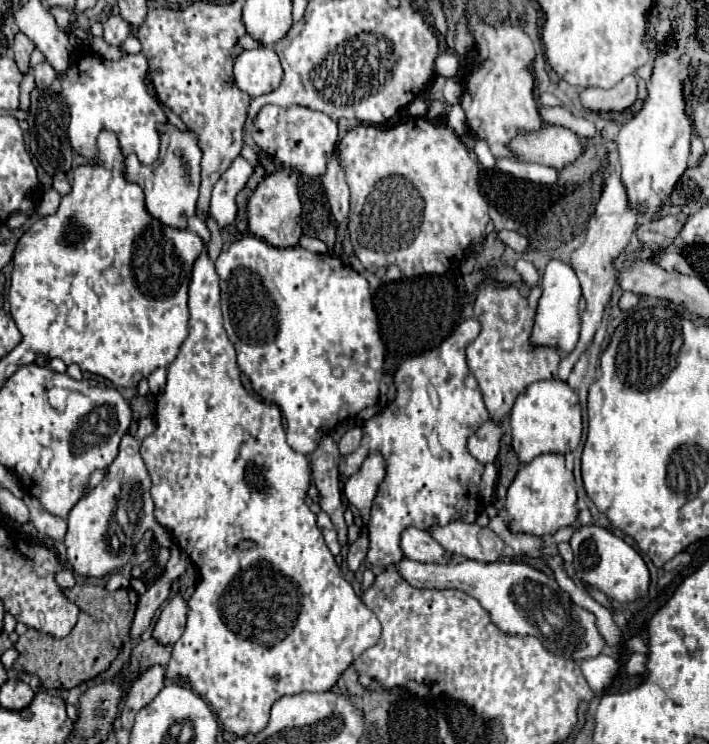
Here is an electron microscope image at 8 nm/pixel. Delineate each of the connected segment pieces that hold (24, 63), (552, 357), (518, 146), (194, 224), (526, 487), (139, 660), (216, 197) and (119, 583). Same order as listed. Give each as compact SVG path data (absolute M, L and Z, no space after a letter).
M19 32L19 34L15 36L11 48L12 51L15 52L15 62L17 62L19 70L21 70L23 74L27 74L27 72L29 72L29 56L31 56L31 52L33 52L33 42L31 42L25 34Z
M487 282L479 288L475 300L475 318L481 322L481 334L467 346L467 364L475 374L485 406L493 420L501 422L509 416L515 398L533 382L555 378L561 356L551 346L531 346L531 330L535 324L535 308L519 294L517 286L501 286Z
M543 124L537 132L519 132L509 150L521 162L537 162L561 170L585 152L585 144L563 126Z
M196 215L188 219L187 228L198 234L206 244L211 239L209 229L207 229L205 222Z
M541 454L533 462L523 464L509 486L505 508L511 514L511 530L533 536L553 536L557 530L575 524L577 520L577 492L573 472L565 466L563 454Z
M155 638L139 640L139 644L133 648L131 654L131 670L147 670L151 664L163 664L165 669L171 658L171 644L159 644Z
M235 158L235 162L221 174L219 182L213 188L211 196L211 208L209 212L217 220L221 228L231 224L237 216L237 206L235 206L235 196L239 190L245 188L249 176L253 174L253 166L243 158Z
M113 572L108 578L106 589L112 592L119 588L125 588L125 586L129 586L129 580L121 572Z

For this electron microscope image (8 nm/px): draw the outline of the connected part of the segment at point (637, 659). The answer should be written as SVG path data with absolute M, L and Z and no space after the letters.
M629 654L625 660L623 660L623 668L629 676L635 676L635 674L641 674L643 668L645 668L645 660L647 656L645 654Z

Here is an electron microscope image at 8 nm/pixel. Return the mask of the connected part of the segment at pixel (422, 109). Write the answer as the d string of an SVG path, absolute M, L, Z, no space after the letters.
M419 96L419 98L415 98L415 100L409 104L409 114L411 114L411 116L425 116L425 114L427 114L427 108L429 108L429 102Z

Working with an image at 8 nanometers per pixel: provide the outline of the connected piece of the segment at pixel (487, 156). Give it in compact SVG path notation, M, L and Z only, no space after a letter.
M477 140L475 142L475 154L477 154L479 162L483 164L483 168L493 168L495 166L495 156L491 154L489 146L483 140Z

